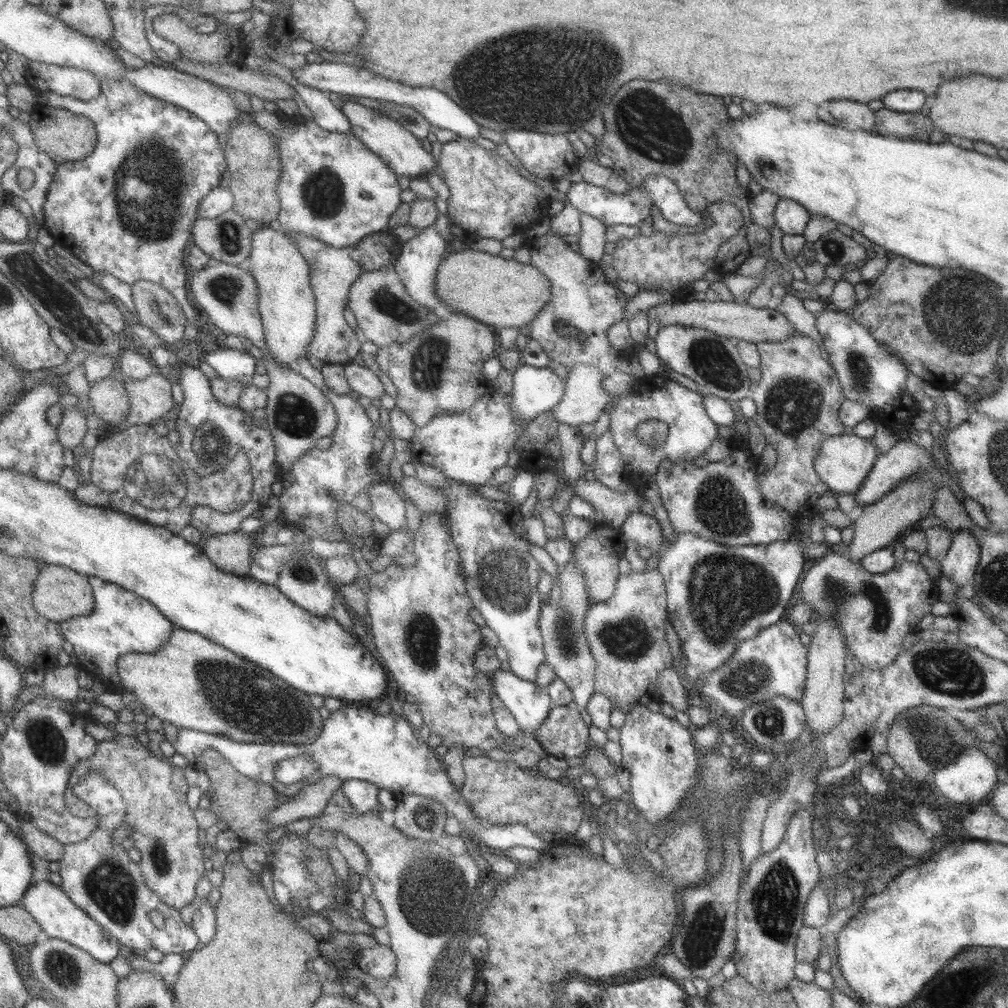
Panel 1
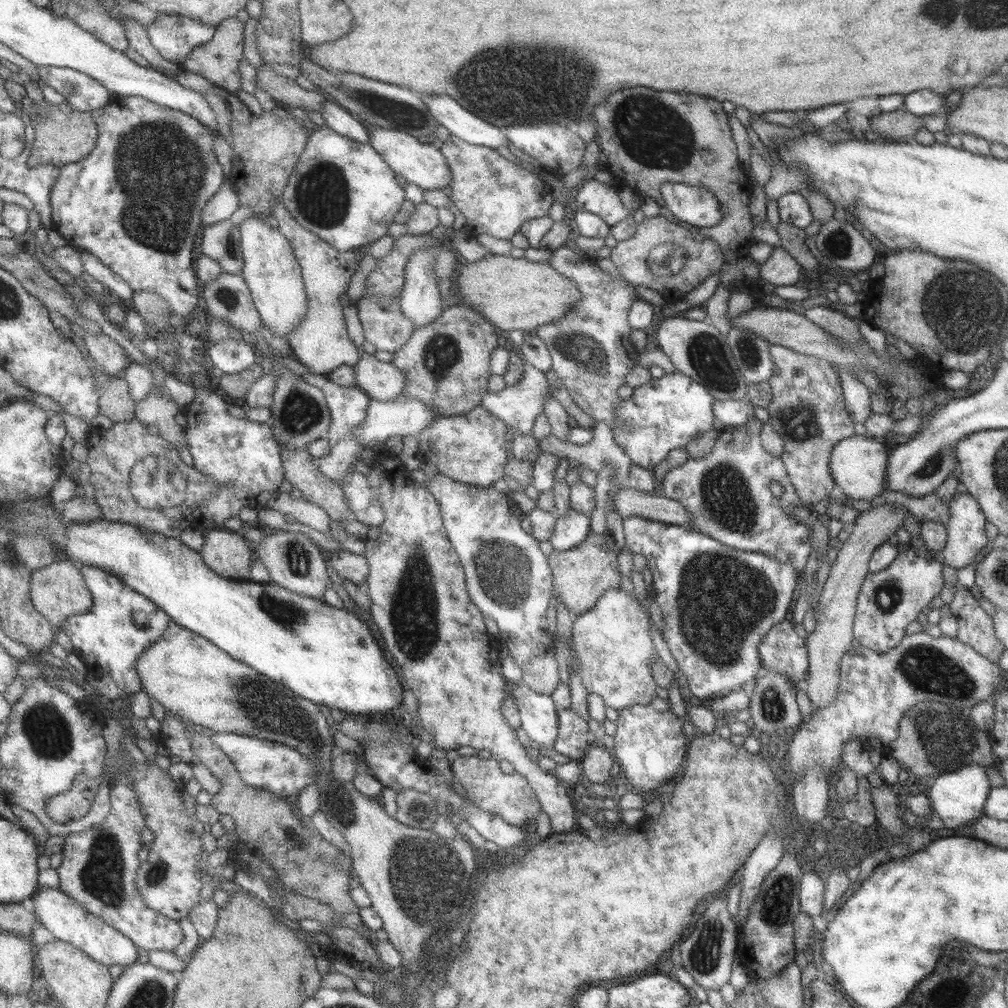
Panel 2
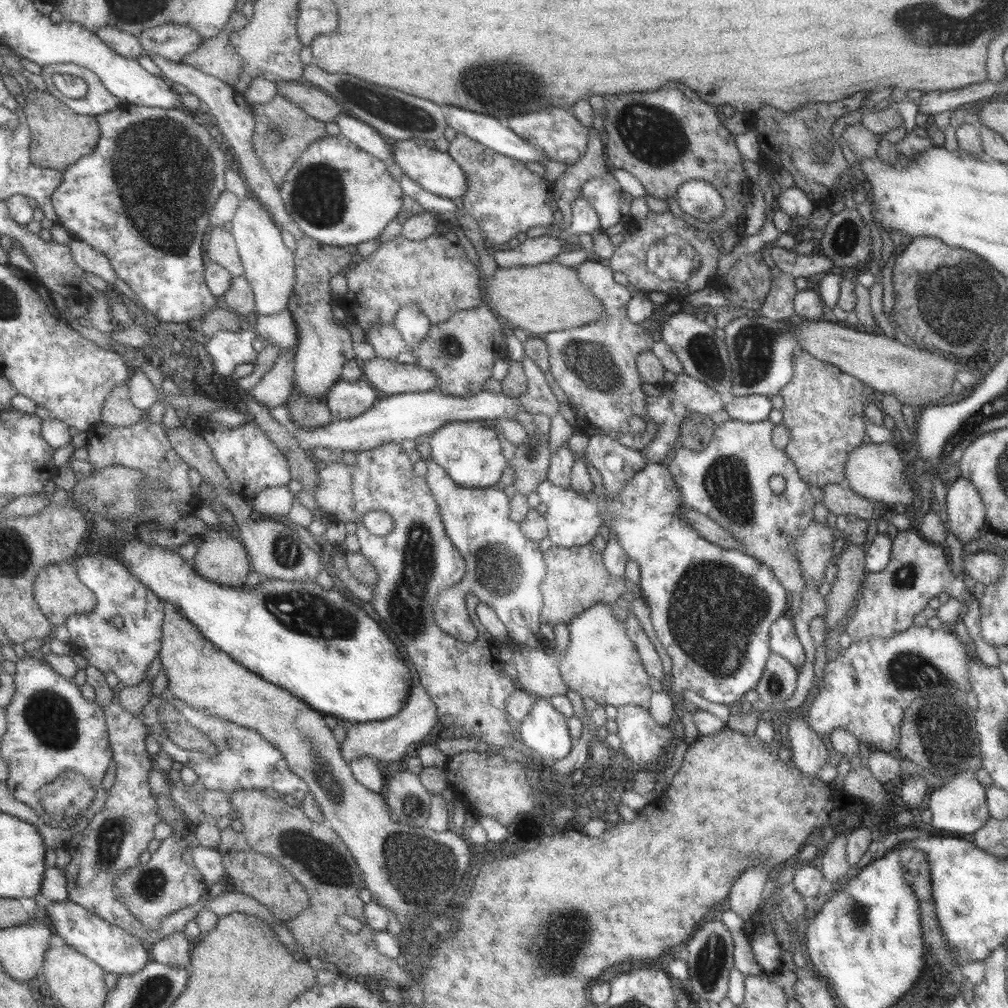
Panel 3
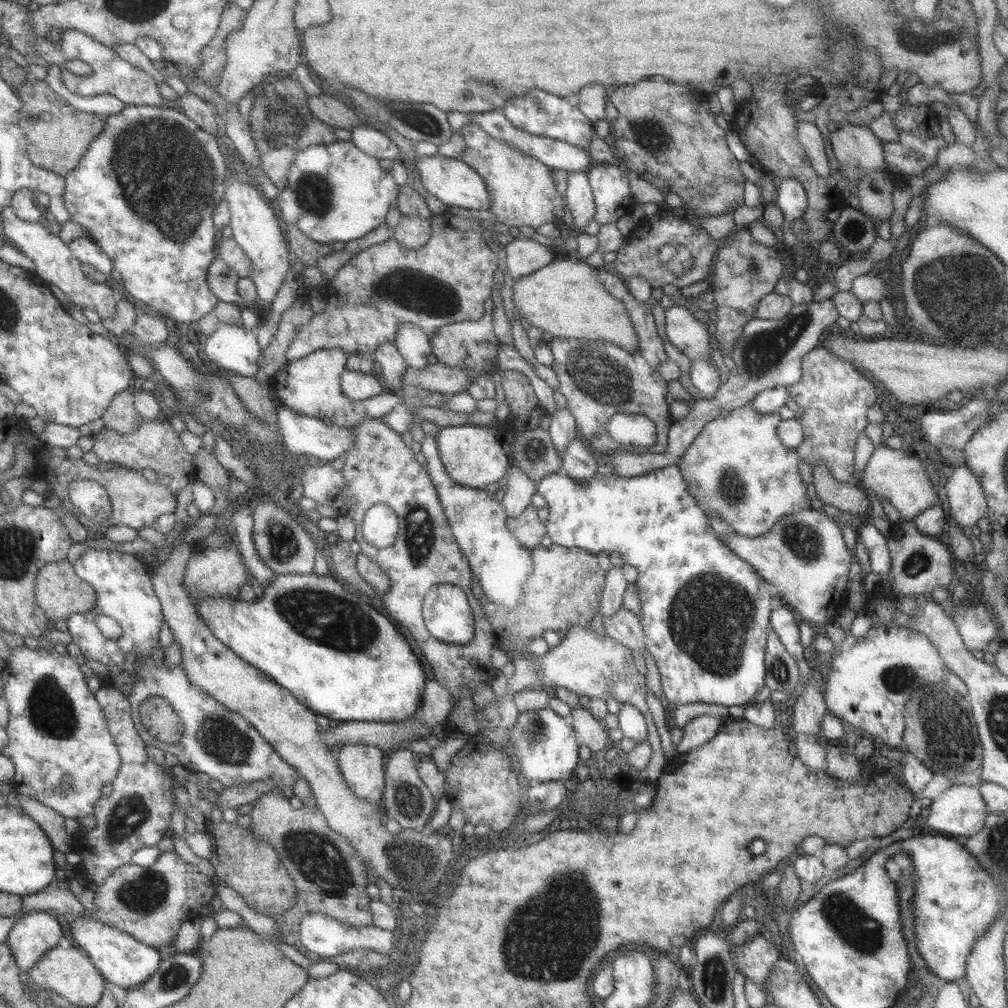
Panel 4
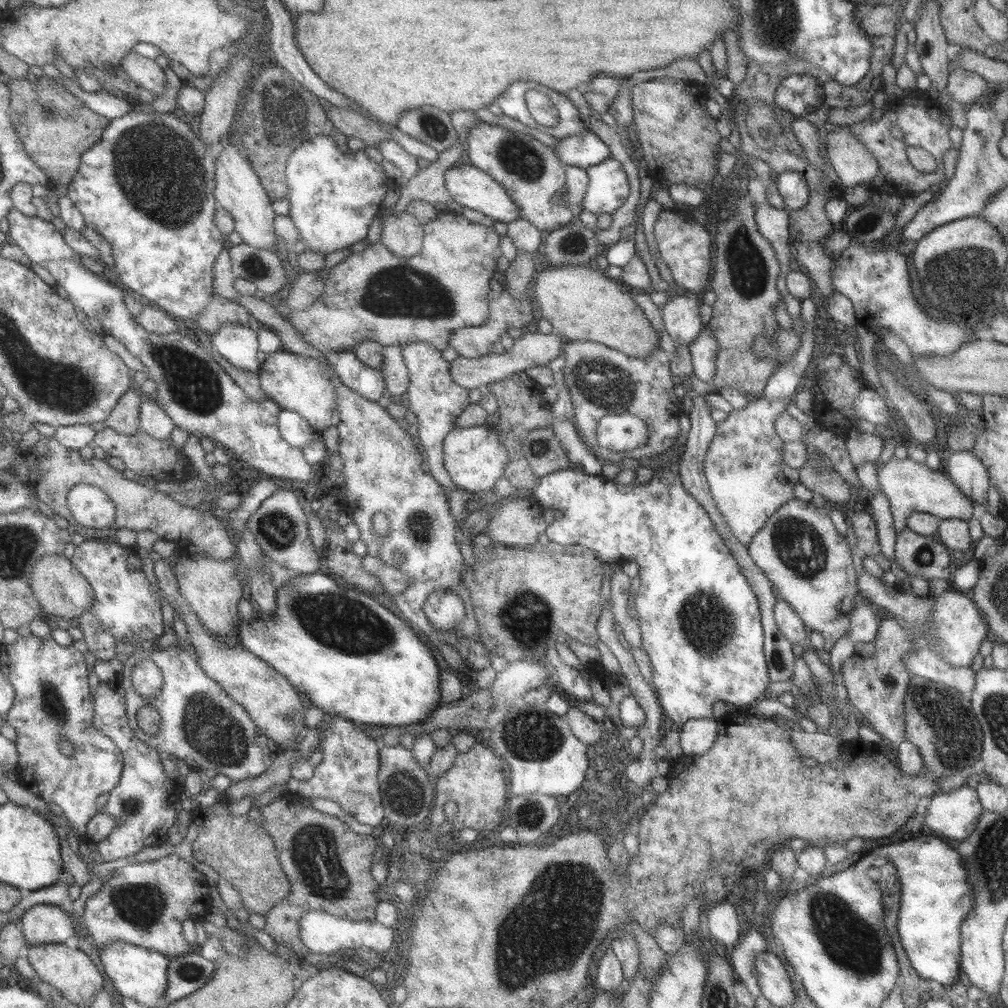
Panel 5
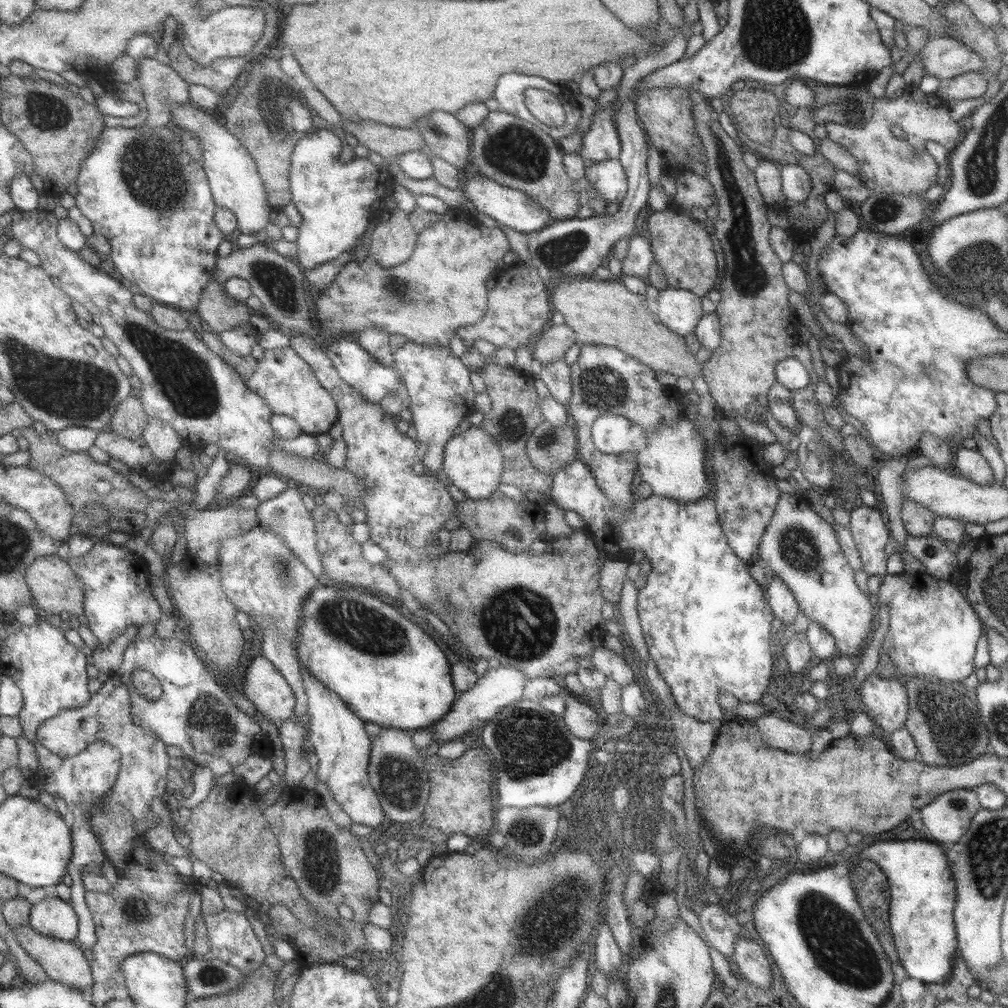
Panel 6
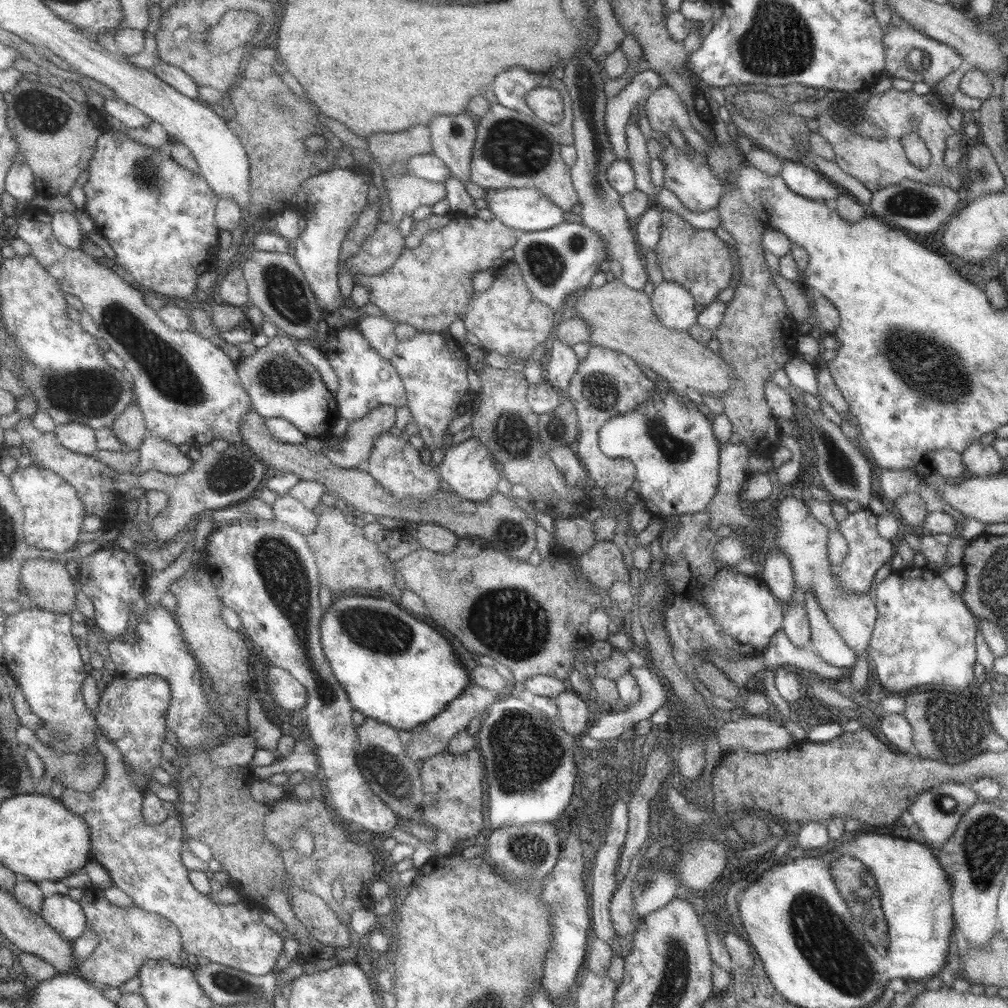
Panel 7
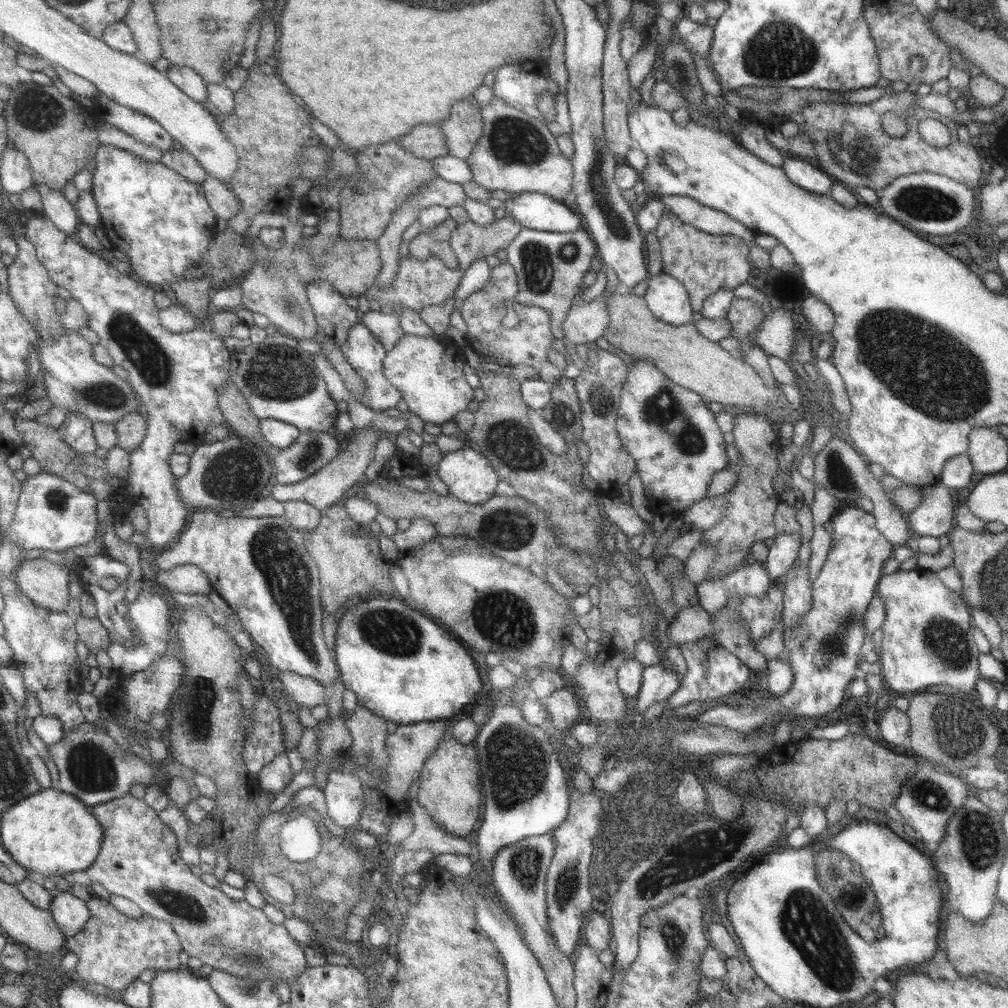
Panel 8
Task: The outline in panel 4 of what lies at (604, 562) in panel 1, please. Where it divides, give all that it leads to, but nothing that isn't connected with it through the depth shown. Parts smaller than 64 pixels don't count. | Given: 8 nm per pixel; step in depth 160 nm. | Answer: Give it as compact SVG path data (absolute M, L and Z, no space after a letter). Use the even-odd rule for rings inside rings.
M556 545L532 549L534 572L523 587L524 601L514 610L506 610L486 594L481 598L484 612L496 628L499 641L507 640L523 648L530 640L542 637L547 630L560 631L575 627L589 627L590 620L600 612L603 570L588 550Z

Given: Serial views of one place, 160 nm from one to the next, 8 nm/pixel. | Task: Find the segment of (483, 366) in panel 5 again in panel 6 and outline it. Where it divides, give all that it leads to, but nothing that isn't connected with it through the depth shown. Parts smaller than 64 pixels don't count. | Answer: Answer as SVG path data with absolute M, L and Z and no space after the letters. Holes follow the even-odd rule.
M552 325L538 336L538 341L534 344L534 359L539 367L551 364L562 358L567 349L575 343L575 333L567 325Z

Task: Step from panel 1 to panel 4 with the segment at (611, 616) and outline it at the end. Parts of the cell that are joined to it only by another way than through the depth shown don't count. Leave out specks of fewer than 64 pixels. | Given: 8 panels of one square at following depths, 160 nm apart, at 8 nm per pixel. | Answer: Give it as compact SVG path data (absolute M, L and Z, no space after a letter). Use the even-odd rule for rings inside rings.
M575 627L566 631L565 637L560 639L556 647L553 647L545 656L539 657L540 681L547 689L563 687L579 694L585 701L603 700L607 702L613 698L619 703L627 703L639 710L645 718L646 740L651 746L651 756L644 770L649 782L655 782L666 761L662 754L654 719L649 714L647 706L646 678L635 669L631 650L605 634L600 635L590 627Z

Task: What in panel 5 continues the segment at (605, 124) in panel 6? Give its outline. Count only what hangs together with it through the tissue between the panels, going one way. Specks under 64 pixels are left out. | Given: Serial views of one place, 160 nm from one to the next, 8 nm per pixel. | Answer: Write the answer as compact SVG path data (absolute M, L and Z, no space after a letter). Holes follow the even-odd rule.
M589 130L558 139L554 151L564 165L583 169L610 157L607 146Z

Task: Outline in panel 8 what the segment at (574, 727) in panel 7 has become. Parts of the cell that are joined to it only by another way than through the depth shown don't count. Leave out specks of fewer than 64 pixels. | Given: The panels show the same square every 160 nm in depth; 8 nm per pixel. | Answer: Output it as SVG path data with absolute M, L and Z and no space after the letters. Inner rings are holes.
M565 688L555 690L548 698L549 704L546 709L556 730L566 733L569 728L578 723L580 717L578 698L576 694L572 694Z

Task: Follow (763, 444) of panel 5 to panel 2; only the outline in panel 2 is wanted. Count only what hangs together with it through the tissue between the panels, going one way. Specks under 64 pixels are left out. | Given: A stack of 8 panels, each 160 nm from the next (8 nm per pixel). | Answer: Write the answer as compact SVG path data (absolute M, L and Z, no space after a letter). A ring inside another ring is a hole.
M758 420L757 422L752 423L745 422L740 426L729 425L724 427L718 432L717 439L713 444L713 451L711 451L709 455L701 459L693 459L689 457L684 464L677 466L677 468L671 468L668 470L662 481L661 494L670 500L679 502L683 506L683 509L691 515L689 528L693 528L695 531L706 534L707 536L722 542L724 545L730 546L732 549L766 554L768 557L775 558L777 562L785 562L785 564L791 566L797 574L801 574L807 562L807 556L809 556L809 552L811 552L809 541L807 541L807 528L801 521L796 521L796 517L792 514L793 508L801 506L801 503L799 503L797 495L795 495L795 491L793 491L793 485L791 485L789 478L787 477L781 458L771 457L771 455L767 454L767 452L763 450L763 447L761 447L761 439L759 439L761 426L763 426L763 424L759 424ZM771 482L776 482L779 486L781 485L783 487L783 495L779 500L771 495L772 492L769 490Z

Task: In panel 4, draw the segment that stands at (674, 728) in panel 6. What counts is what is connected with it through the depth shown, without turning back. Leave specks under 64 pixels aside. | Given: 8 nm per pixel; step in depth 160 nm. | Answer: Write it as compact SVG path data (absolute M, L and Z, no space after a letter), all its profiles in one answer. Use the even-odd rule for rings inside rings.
M695 716L689 720L682 729L682 736L679 743L675 746L678 753L686 753L691 749L704 745L710 738L717 734L719 725L724 721L721 717Z

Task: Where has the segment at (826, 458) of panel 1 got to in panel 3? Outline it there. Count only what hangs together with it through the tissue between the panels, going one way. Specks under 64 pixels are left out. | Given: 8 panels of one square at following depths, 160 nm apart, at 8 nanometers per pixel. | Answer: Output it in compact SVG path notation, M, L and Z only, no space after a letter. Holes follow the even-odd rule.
M888 442L882 444L867 443L857 446L847 454L845 460L845 479L853 493L869 499L871 502L884 504L891 509L896 504L911 506L915 492L911 491L909 483L905 481L905 471L899 456L899 450L893 448Z

